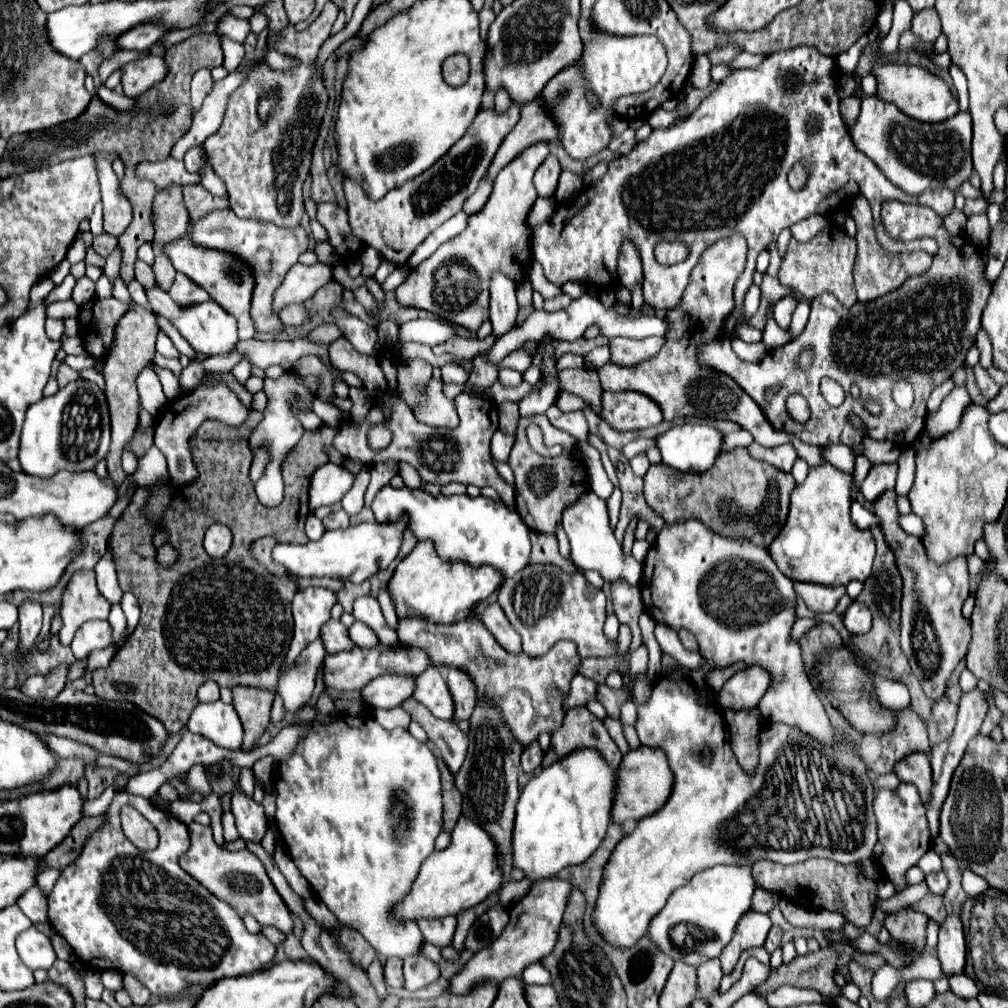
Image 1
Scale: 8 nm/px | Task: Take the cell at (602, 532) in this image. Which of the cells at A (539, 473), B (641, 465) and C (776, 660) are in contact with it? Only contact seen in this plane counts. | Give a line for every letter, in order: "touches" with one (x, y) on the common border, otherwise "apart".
A: touches (572, 503)
B: apart
C: touches (641, 575)

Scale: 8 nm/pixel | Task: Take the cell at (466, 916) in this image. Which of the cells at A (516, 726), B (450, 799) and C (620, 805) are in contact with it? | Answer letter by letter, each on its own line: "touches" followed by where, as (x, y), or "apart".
A: apart
B: apart
C: apart

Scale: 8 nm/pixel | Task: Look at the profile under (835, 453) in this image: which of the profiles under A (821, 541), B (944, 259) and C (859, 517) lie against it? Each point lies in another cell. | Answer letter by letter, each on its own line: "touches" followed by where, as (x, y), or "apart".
A: touches (839, 467)
B: touches (837, 443)
C: apart

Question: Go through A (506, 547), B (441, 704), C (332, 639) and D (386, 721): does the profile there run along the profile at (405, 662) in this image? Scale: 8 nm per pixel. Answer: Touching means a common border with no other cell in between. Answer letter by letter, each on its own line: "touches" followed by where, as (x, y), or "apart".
A: apart
B: touches (422, 670)
C: touches (341, 651)
D: apart

